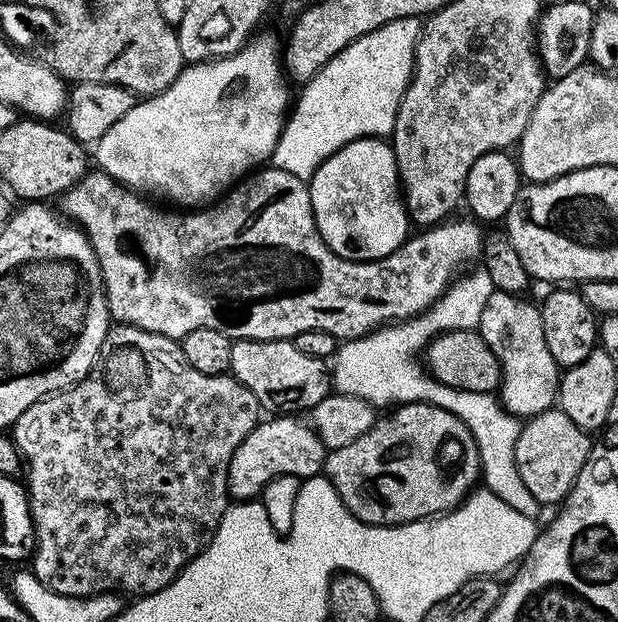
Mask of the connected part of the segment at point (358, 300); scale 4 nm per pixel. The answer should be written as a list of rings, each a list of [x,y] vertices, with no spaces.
[[[272,167],[258,168],[248,174],[240,183],[234,185],[216,203],[210,204],[208,207],[198,208],[196,211],[174,211],[172,208],[169,208],[170,210],[156,209],[149,201],[152,200],[128,189],[125,185],[120,185],[111,175],[100,171],[89,171],[86,172],[83,179],[79,179],[79,183],[75,183],[66,193],[61,194],[59,209],[78,229],[85,232],[95,255],[99,259],[110,318],[123,325],[134,325],[143,331],[151,331],[174,339],[186,337],[191,331],[199,331],[199,327],[211,327],[211,331],[223,331],[223,335],[247,341],[287,341],[297,337],[303,331],[315,331],[316,329],[327,331],[338,339],[365,337],[380,326],[408,321],[410,317],[418,317],[420,313],[430,309],[445,294],[445,290],[457,280],[462,270],[472,266],[480,258],[481,249],[485,243],[482,226],[476,220],[453,221],[454,219],[446,219],[439,225],[430,225],[406,237],[405,244],[400,245],[395,251],[391,251],[391,255],[387,255],[383,259],[378,261],[348,261],[332,253],[327,247],[327,243],[322,241],[311,207],[308,184],[295,175],[287,175],[287,171]]]

